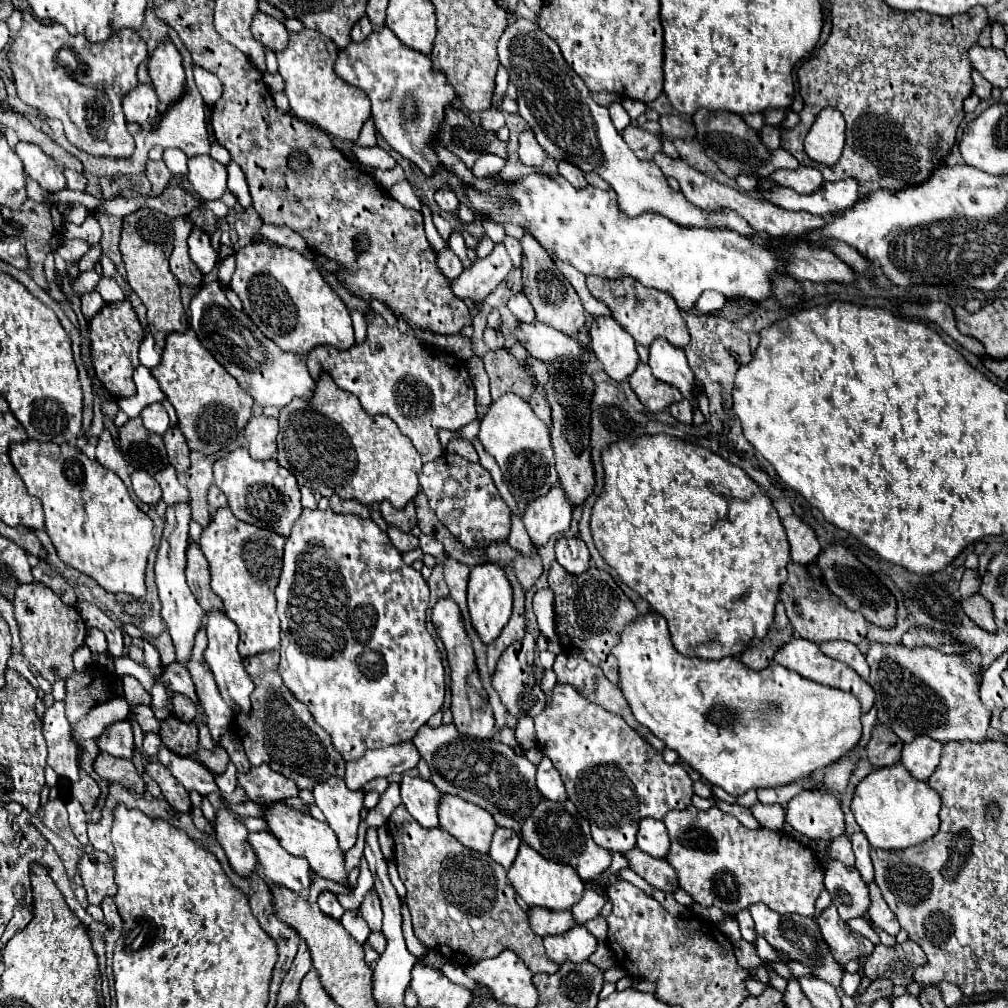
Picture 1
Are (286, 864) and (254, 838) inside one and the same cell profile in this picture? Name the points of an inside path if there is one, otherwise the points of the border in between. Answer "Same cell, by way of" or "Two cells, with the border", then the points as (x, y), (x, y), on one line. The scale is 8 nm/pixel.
Same cell, by way of (274, 848)

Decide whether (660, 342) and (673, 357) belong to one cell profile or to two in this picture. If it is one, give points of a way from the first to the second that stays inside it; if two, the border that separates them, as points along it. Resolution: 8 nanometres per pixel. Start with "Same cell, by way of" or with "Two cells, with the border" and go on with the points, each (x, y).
Same cell, by way of (658, 352)

